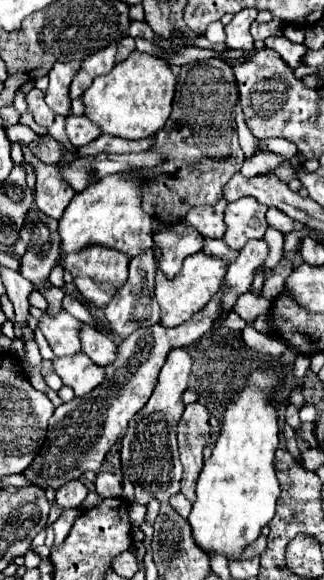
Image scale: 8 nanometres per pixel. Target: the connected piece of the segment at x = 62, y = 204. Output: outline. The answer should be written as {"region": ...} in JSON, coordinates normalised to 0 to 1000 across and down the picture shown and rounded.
{"region":[[[62,245],[62,250],[77,278],[93,279],[111,290],[111,300],[117,300],[117,317],[111,317],[111,328],[105,328],[111,355],[142,372],[185,379],[204,355],[216,352],[216,345],[228,338],[228,328],[216,324],[216,317],[204,317],[204,310],[173,293],[173,286],[123,279],[96,264],[83,248]]]}

